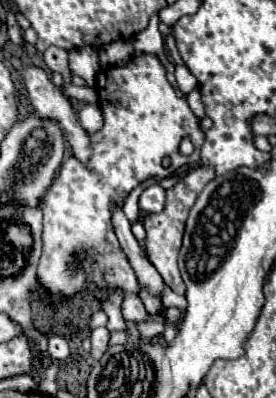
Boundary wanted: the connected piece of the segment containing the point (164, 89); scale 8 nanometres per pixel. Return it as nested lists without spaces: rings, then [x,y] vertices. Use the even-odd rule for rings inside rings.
[[[140,55],[134,57],[124,67],[108,67],[96,75],[96,91],[100,97],[100,107],[104,111],[104,127],[90,135],[92,155],[86,163],[76,157],[68,157],[62,161],[58,177],[48,187],[42,199],[44,211],[44,231],[42,231],[42,257],[36,273],[36,289],[44,289],[38,303],[50,311],[58,311],[68,305],[78,293],[86,293],[90,287],[98,289],[122,289],[122,293],[140,293],[140,283],[136,279],[134,269],[130,267],[120,243],[116,239],[112,227],[112,213],[118,207],[124,207],[126,197],[140,183],[154,177],[172,177],[180,167],[190,165],[196,167],[200,163],[200,147],[204,143],[204,131],[200,129],[198,117],[190,111],[188,103],[176,95],[174,87],[166,79],[166,69],[162,67],[156,55]],[[184,135],[190,135],[194,143],[194,153],[190,157],[182,157],[178,153],[178,145]],[[164,157],[172,159],[168,169],[162,167]]]

